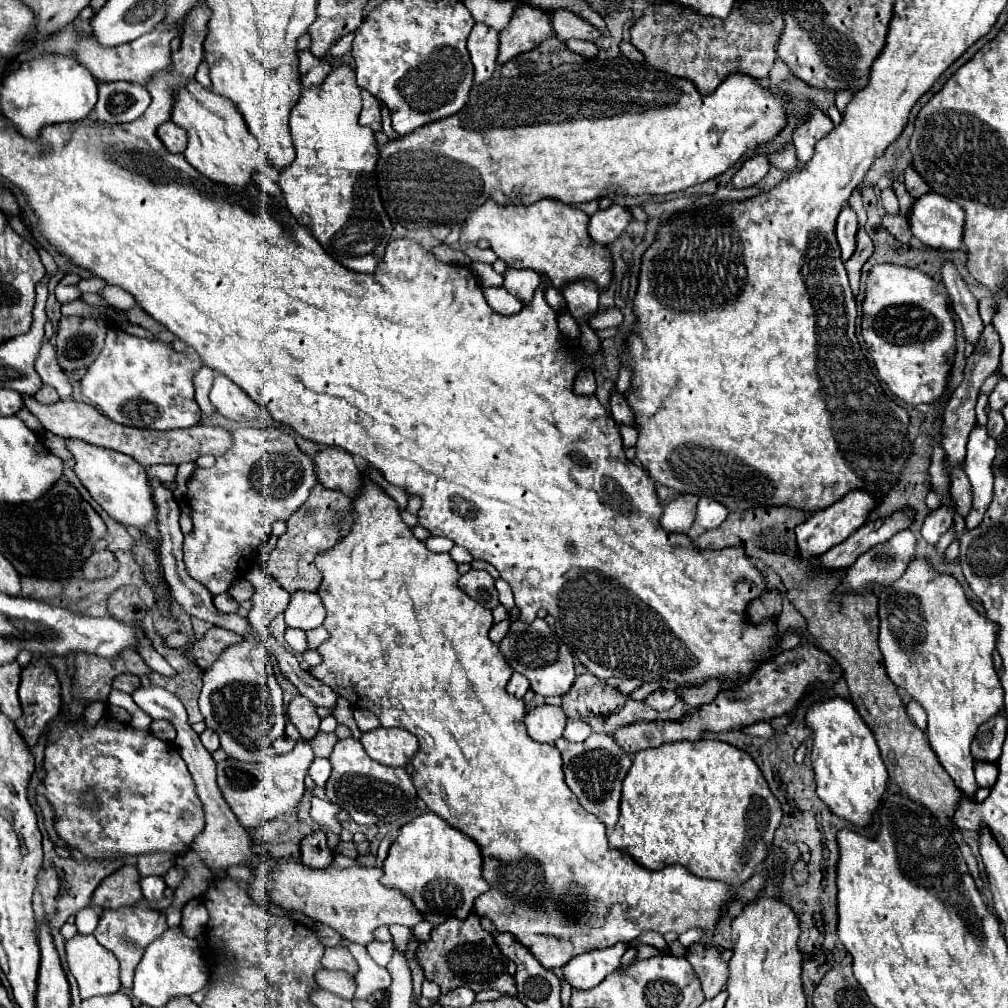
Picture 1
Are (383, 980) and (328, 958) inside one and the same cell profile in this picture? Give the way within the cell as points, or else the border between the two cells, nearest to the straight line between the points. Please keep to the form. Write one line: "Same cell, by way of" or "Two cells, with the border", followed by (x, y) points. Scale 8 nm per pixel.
Two cells, with the border (340, 945), (347, 947), (359, 964), (359, 972), (355, 976)

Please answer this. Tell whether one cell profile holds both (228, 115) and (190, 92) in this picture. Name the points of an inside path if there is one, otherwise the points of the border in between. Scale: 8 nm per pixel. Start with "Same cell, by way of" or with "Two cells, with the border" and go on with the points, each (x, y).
Same cell, by way of (210, 98)

